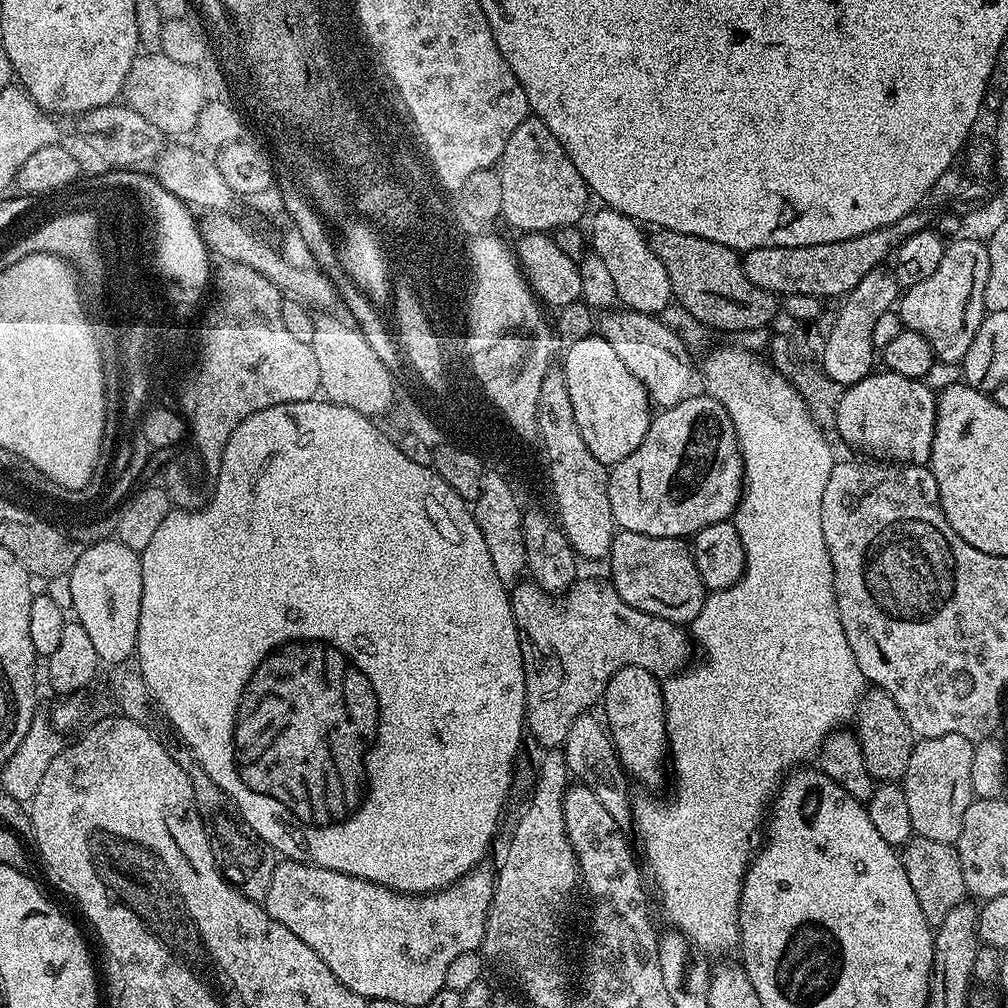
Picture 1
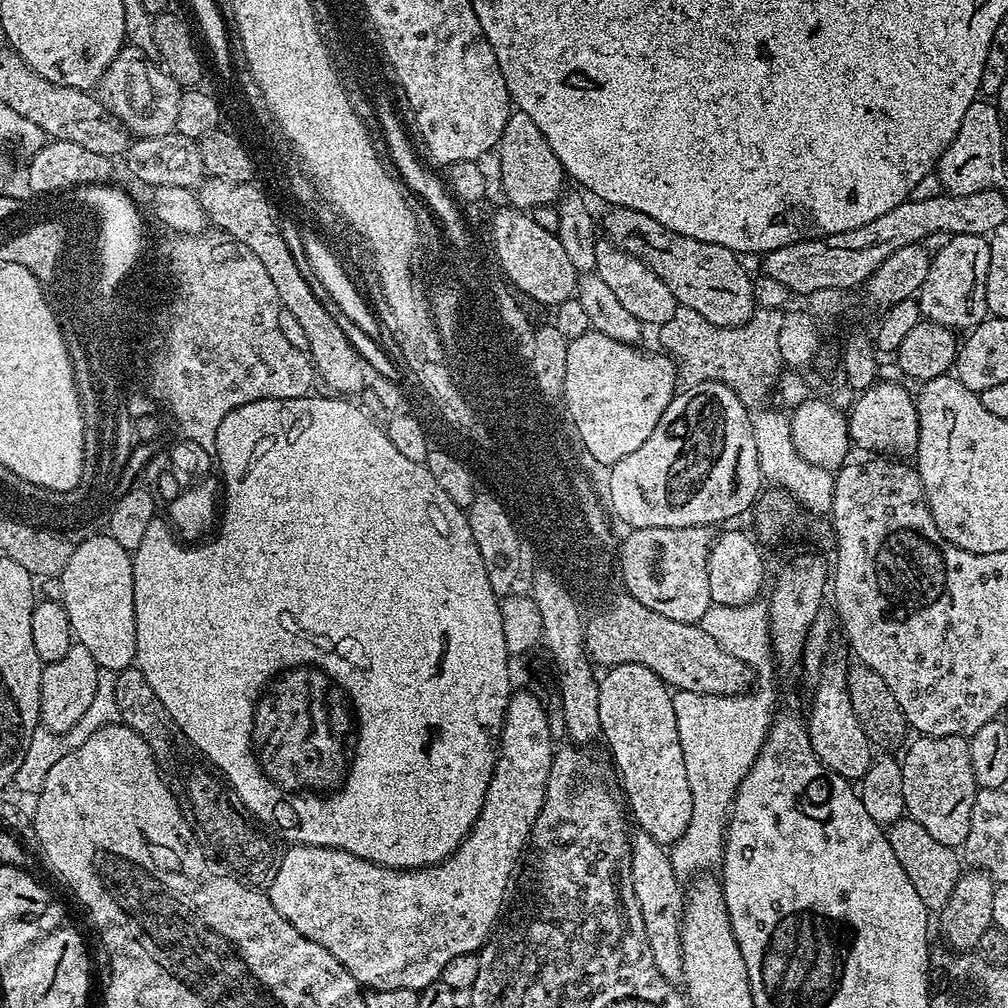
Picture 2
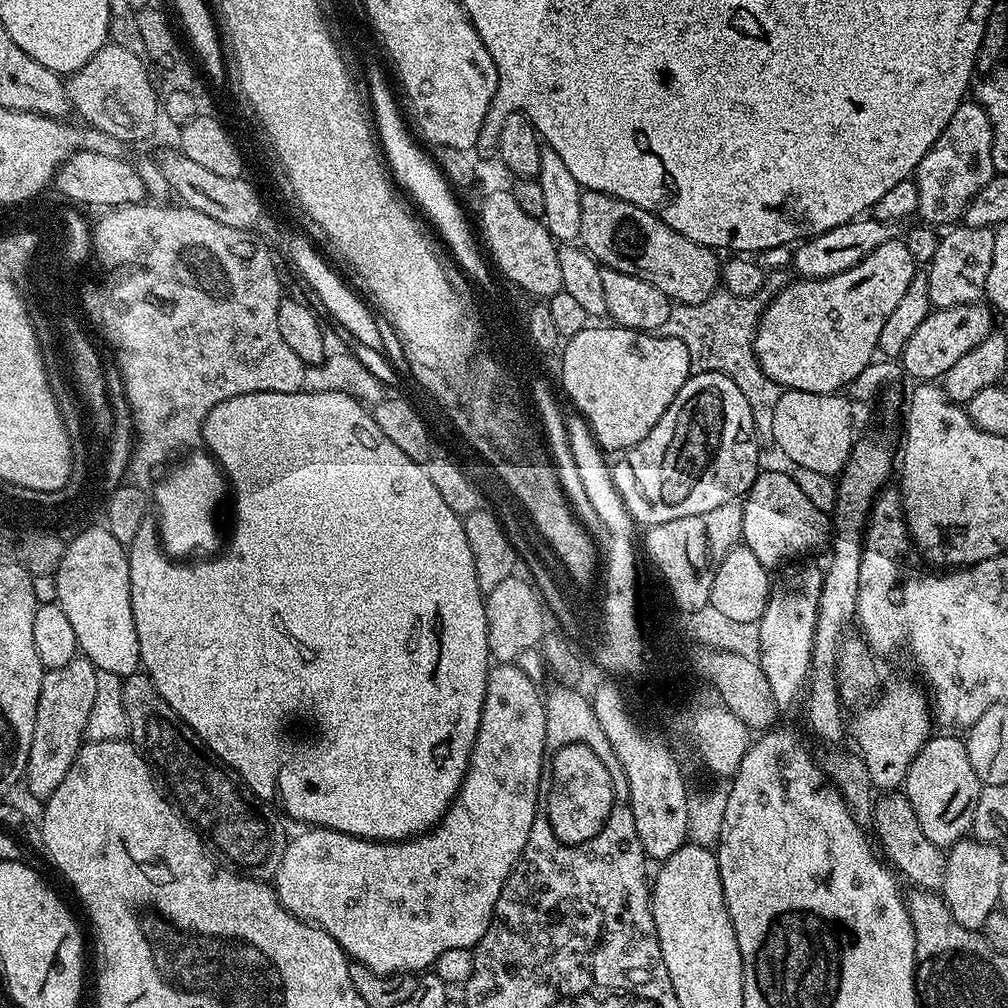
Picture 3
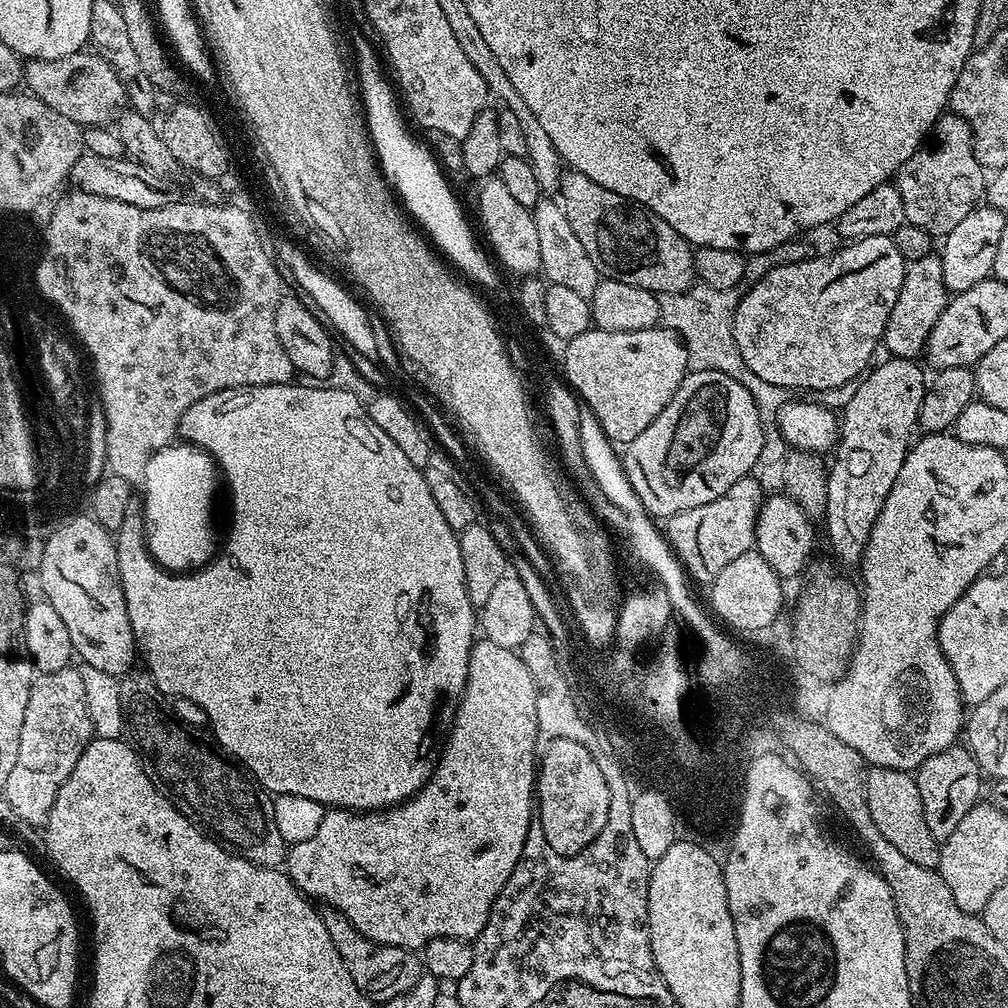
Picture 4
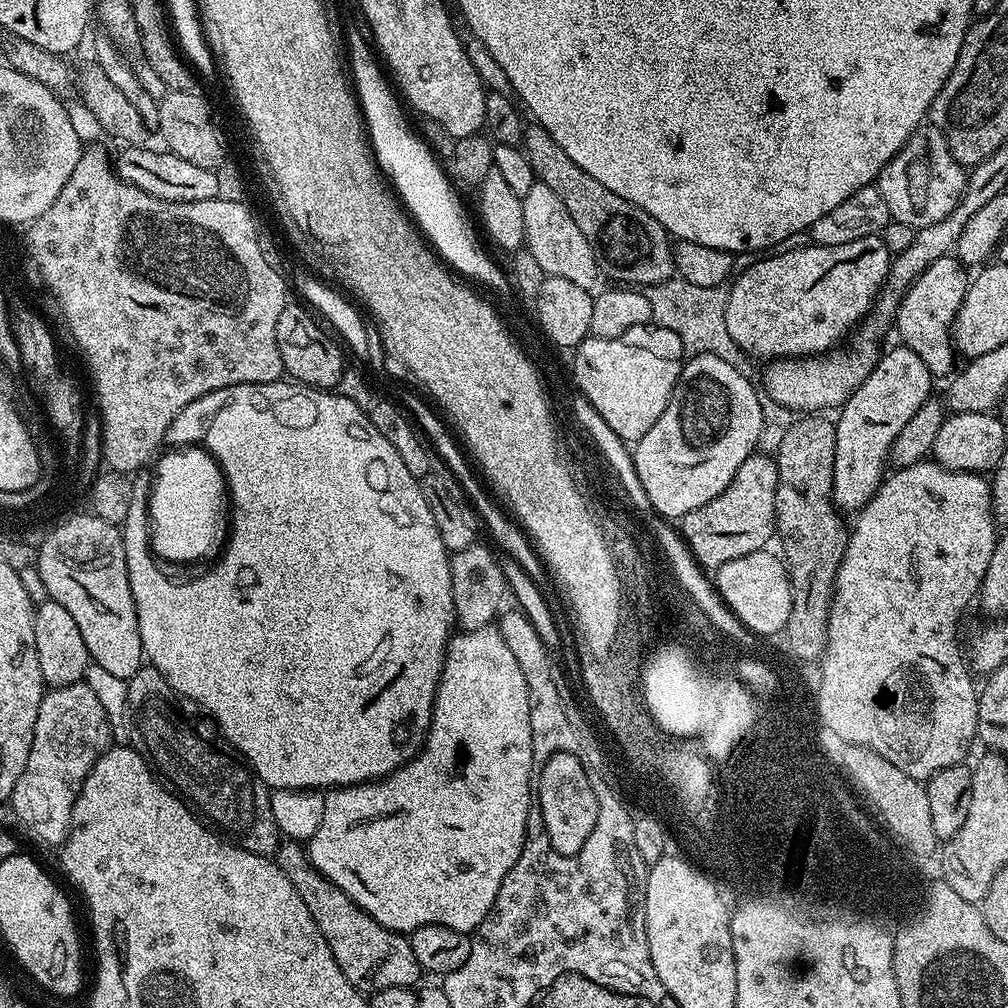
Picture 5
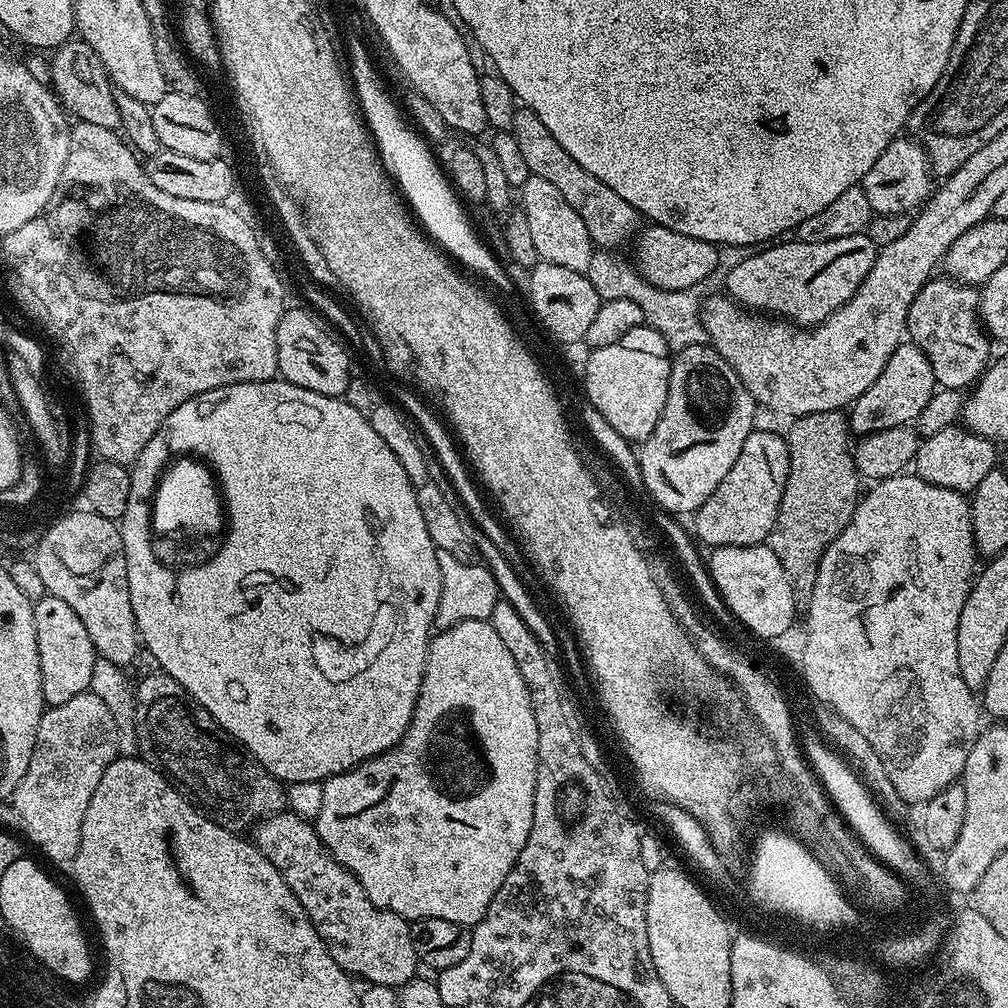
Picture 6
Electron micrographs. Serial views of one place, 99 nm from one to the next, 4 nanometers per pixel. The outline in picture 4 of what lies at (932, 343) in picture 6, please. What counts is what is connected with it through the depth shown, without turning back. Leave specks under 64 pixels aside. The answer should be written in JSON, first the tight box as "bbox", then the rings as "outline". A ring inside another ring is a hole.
{"bbox":[883,254,950,360],"outline":[[[931,254],[909,263],[904,269],[902,290],[898,290],[898,302],[890,310],[890,318],[884,327],[883,347],[888,347],[887,355],[898,360],[916,360],[927,349],[930,330],[934,322],[942,318],[950,293],[942,278],[942,262],[939,255]]]}

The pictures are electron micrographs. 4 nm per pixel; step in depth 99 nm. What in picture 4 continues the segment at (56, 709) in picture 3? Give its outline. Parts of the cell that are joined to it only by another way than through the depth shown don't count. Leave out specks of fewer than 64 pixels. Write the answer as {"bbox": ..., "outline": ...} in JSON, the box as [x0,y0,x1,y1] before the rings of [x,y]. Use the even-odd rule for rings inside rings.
{"bbox":[6,666,94,825],"outline":[[[69,666],[60,672],[47,673],[32,690],[18,762],[6,789],[8,807],[26,824],[47,825],[62,786],[72,777],[78,760],[94,739],[86,682],[82,671],[74,669]]]}

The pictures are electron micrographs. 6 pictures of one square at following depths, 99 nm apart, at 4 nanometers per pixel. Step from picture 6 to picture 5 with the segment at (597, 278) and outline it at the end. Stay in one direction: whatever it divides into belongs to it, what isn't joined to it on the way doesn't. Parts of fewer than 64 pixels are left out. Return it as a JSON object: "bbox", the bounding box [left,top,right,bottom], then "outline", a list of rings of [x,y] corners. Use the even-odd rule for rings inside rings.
{"bbox":[643,278,753,377],"outline":[[[673,278],[667,280],[666,282],[662,282],[661,284],[647,285],[647,287],[643,289],[643,294],[650,302],[650,310],[652,311],[653,321],[655,321],[657,325],[660,323],[661,326],[664,327],[666,331],[673,332],[673,334],[676,335],[678,339],[680,339],[681,346],[684,347],[686,350],[685,353],[691,354],[693,356],[701,356],[703,352],[705,352],[706,354],[714,354],[718,358],[722,358],[722,362],[730,362],[730,366],[734,366],[734,370],[738,370],[744,376],[751,377],[753,375],[752,373],[753,361],[749,359],[746,353],[743,352],[742,349],[736,345],[736,343],[734,342],[734,338],[730,338],[730,330],[726,330],[726,302],[728,301],[727,287],[721,286],[718,288],[707,288],[706,286],[694,286],[693,284],[691,284],[690,282],[686,282],[685,280],[679,278]]]}

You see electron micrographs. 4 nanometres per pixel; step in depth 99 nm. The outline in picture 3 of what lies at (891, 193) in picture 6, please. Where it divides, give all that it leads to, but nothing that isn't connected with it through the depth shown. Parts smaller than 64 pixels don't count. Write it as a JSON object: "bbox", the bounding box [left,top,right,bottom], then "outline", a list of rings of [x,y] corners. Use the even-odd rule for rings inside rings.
{"bbox":[915,102,995,225],"outline":[[[979,102],[960,104],[958,110],[954,110],[954,118],[950,118],[946,130],[942,130],[938,142],[915,170],[919,219],[925,225],[955,225],[963,217],[969,202],[985,184],[991,182],[995,172],[992,161],[992,123],[986,110]]]}

